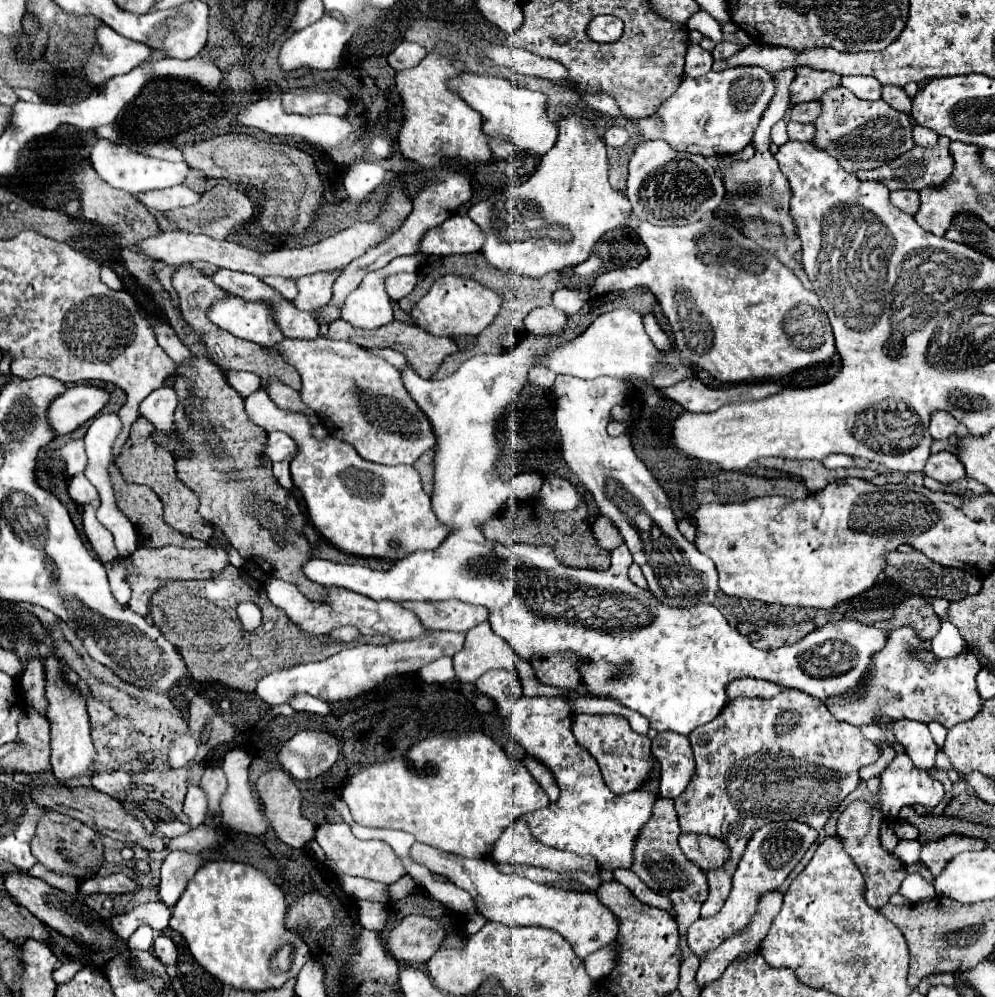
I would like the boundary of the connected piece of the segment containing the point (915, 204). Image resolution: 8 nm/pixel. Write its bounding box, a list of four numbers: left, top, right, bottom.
[891,190,919,216]

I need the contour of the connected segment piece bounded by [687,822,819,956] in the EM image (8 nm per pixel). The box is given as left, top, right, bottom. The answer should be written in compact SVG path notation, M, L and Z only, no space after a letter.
M771 822L771 824L765 824L763 828L759 828L751 836L745 854L741 856L741 862L733 874L731 894L725 900L725 906L721 908L721 912L713 918L699 918L689 926L689 930L687 930L689 948L697 956L701 956L707 950L719 946L729 936L743 930L751 922L751 916L757 910L761 894L765 894L769 890L777 890L817 838L819 838L817 830L813 830L811 826L807 826L803 822Z

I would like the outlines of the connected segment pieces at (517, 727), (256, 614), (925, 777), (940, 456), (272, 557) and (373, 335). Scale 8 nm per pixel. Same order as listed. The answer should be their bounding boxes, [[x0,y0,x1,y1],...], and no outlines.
[[507,698,655,868],[237,602,261,632],[873,754,945,820],[923,452,965,482],[173,356,323,600],[329,320,459,380]]

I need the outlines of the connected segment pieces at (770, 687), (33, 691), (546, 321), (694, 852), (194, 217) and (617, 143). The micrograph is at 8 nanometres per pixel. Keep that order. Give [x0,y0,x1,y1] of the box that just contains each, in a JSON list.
[[727,678,785,698],[21,660,45,714],[525,306,567,336],[679,834,729,872],[167,180,255,240],[603,126,629,148]]

